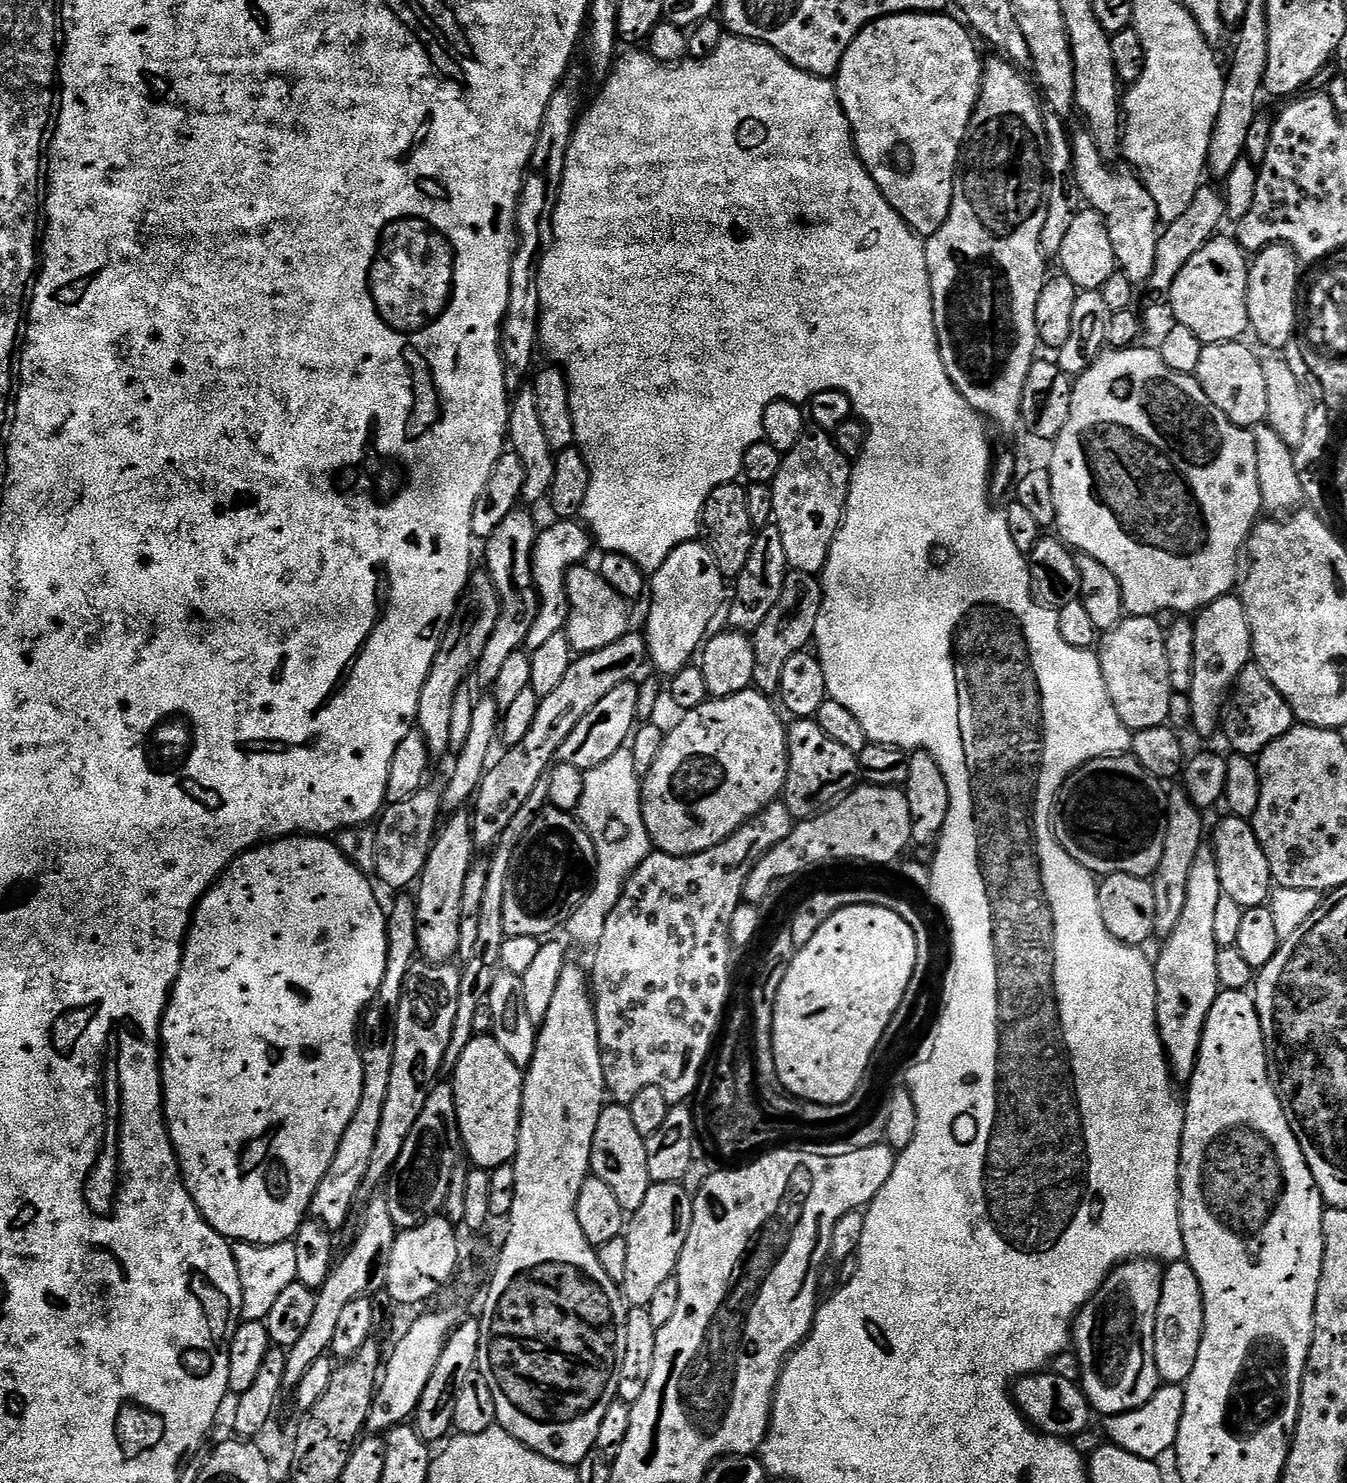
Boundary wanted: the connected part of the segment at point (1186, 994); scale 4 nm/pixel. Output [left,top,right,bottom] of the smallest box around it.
[1154,846,1225,1081]

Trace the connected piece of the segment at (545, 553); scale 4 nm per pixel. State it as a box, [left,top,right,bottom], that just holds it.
[528,518,590,653]

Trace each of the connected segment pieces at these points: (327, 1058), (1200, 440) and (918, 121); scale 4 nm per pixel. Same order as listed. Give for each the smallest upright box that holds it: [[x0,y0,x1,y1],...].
[[160,834,388,1244],[1050,346,1265,617],[834,12,985,237]]

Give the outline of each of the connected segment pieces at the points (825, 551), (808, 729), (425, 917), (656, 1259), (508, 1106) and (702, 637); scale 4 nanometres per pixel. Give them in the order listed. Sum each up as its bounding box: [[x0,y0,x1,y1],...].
[[770,430,852,573],[782,718,862,821],[415,810,478,962],[622,1184,694,1306],[450,1034,525,1170],[646,539,726,678]]

